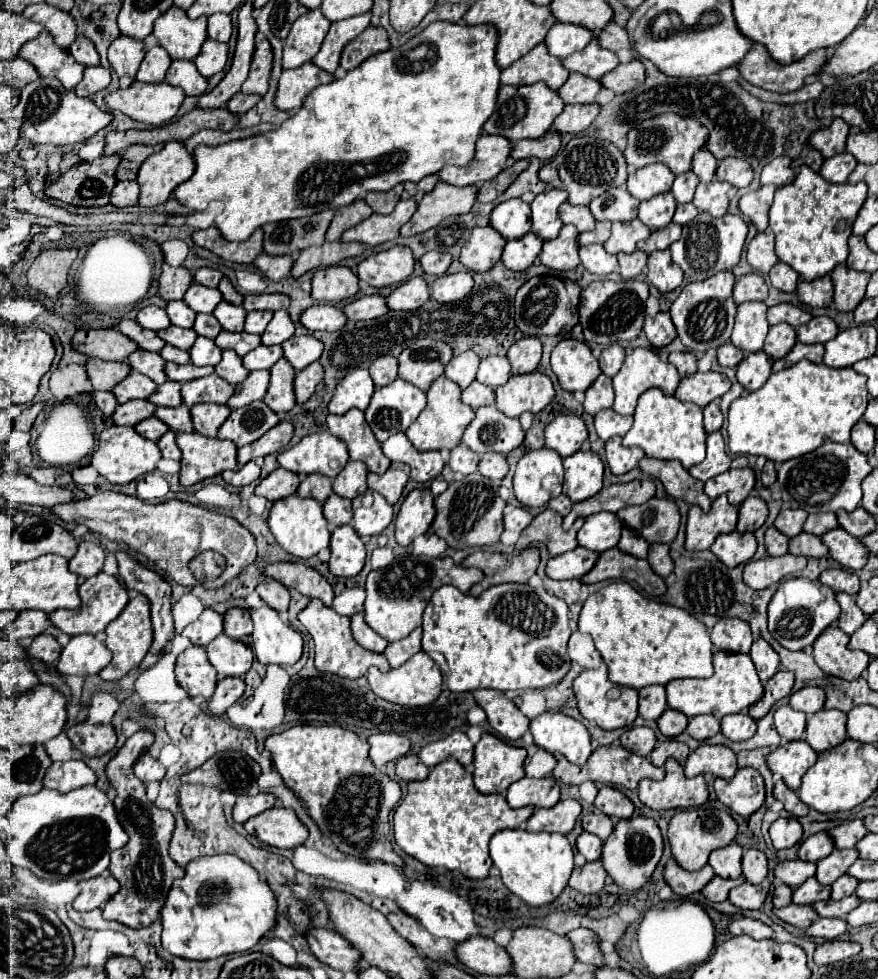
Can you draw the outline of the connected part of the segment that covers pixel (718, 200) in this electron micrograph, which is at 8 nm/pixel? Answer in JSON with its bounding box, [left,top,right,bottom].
[694,181,730,217]

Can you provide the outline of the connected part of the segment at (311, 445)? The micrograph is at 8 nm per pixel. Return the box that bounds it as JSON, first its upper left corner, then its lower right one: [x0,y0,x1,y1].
[278,431,350,479]

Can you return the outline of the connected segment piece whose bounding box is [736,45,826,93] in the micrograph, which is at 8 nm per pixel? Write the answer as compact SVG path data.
M752 45L746 57L736 67L740 75L756 87L776 91L776 93L790 93L800 89L806 77L816 75L824 59L826 59L826 51L818 49L794 61L792 65L776 65L768 57L768 53L764 53L762 45Z

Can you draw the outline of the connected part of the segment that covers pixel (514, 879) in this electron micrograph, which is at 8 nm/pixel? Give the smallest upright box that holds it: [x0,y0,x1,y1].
[490,829,574,907]

